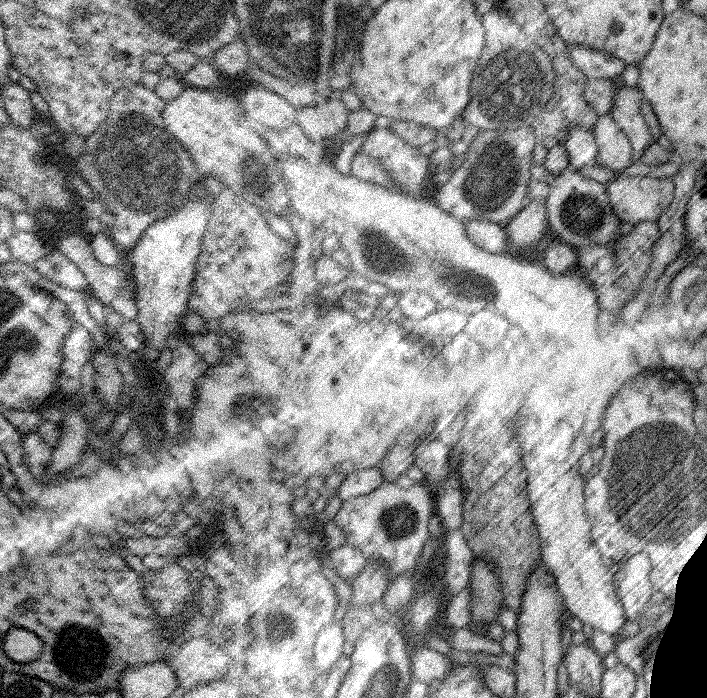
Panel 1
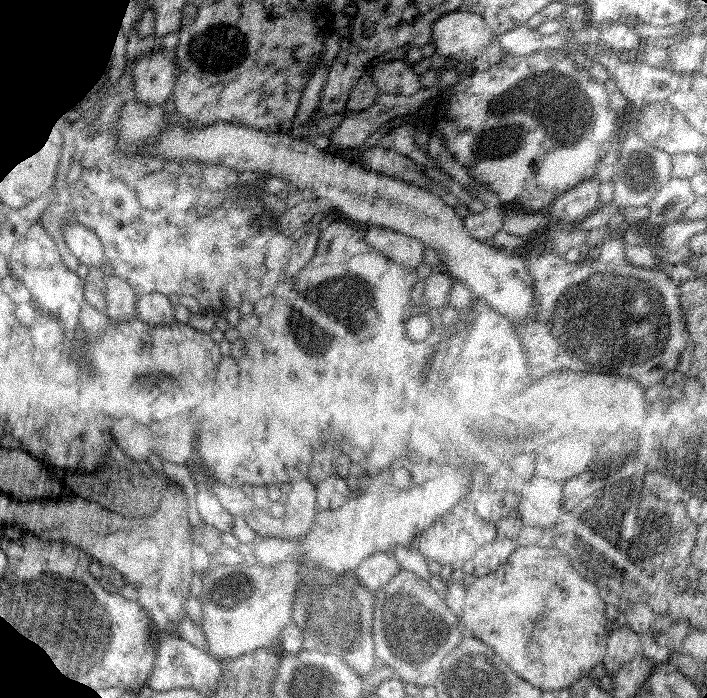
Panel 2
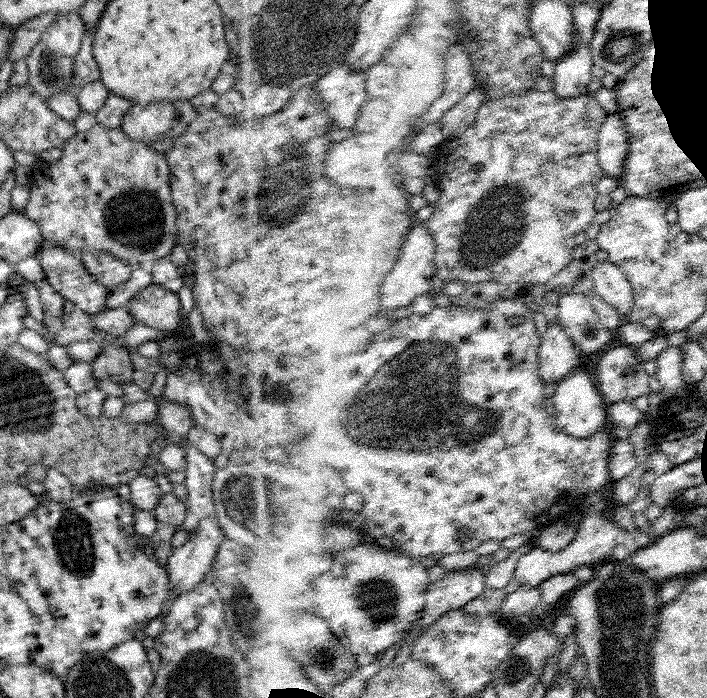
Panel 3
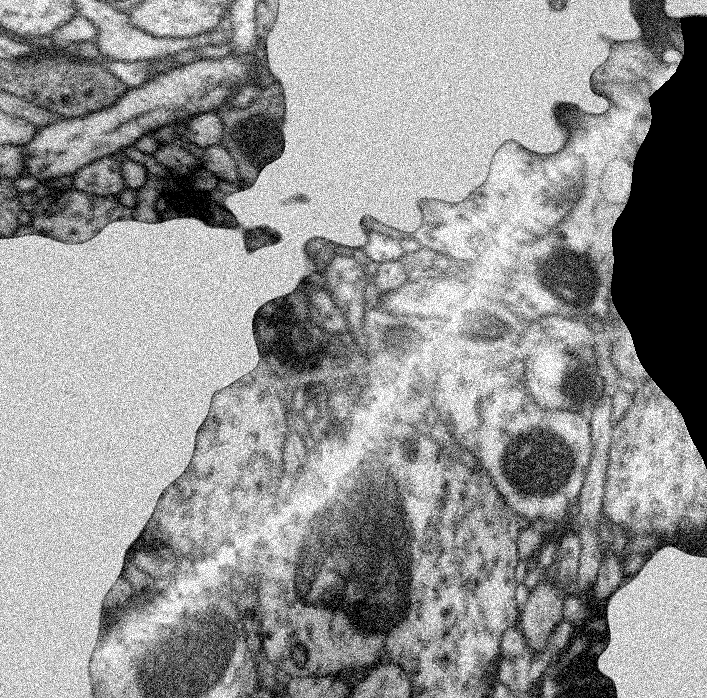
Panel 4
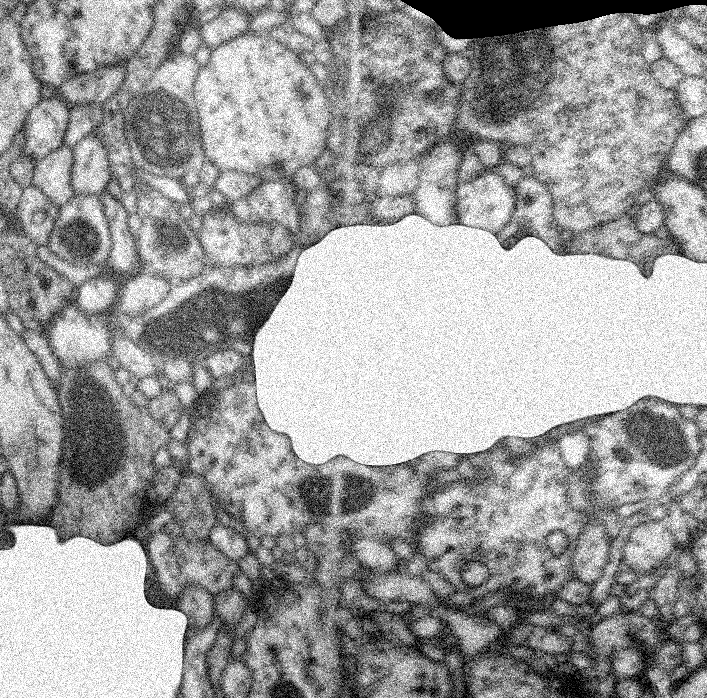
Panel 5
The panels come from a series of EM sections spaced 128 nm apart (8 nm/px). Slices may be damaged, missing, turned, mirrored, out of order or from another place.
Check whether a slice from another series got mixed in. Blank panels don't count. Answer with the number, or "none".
none

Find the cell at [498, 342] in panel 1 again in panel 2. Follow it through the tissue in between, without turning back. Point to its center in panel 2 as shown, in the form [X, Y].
[300, 514]

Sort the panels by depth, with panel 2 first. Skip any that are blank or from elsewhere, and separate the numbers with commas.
2, 1, 5, 3, 4

